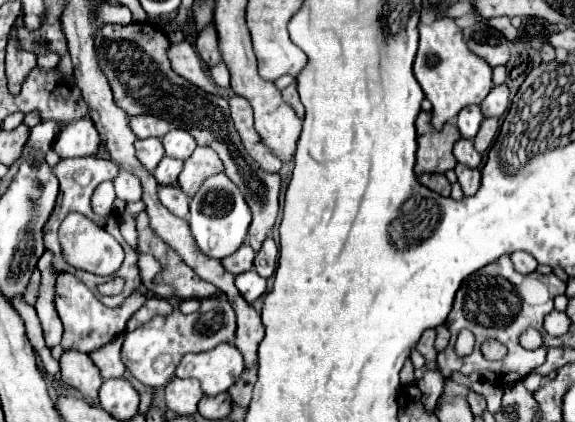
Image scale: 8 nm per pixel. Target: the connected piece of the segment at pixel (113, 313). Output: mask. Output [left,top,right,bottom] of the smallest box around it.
[54,272,146,354]

